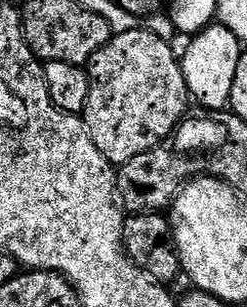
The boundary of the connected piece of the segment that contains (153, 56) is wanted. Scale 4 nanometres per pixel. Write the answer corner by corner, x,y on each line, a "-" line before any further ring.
114,35
110,39
108,44
104,44
98,52
92,56
87,65
87,71
89,77
89,93
87,94
87,106
83,113
83,119
85,122
85,129
89,131
89,137
91,142
95,142
95,146
99,150
99,154
103,154
103,158
107,158
110,164
114,166
120,166
131,162
131,158
135,158
139,154
143,154
147,150
156,148
158,144
165,143
170,136
173,135
173,131
177,129
178,124
181,123
183,117
186,115
187,109
185,109
185,103
190,103
191,95
188,87
185,84
183,70
181,69
181,61
178,53
173,53
173,48
165,40
157,40
153,44
153,48
149,44
144,44
137,36
117,36

